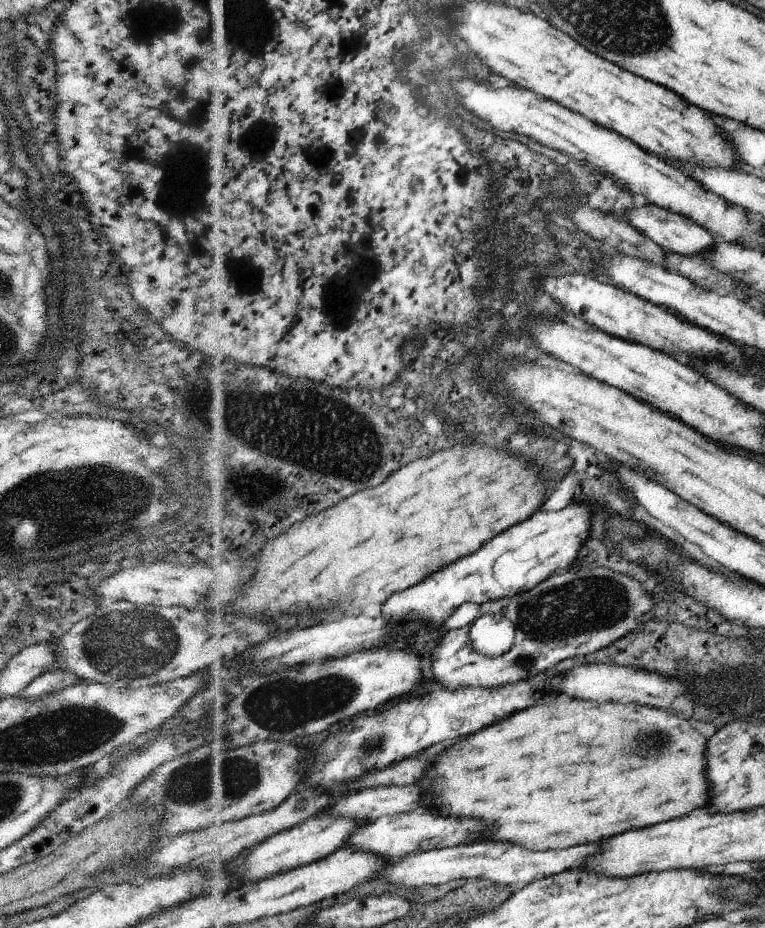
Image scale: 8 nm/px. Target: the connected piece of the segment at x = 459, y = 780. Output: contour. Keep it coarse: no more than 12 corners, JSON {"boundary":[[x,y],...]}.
{"boundary":[[566,695],[417,786],[484,836],[564,850],[708,800],[674,714]]}

